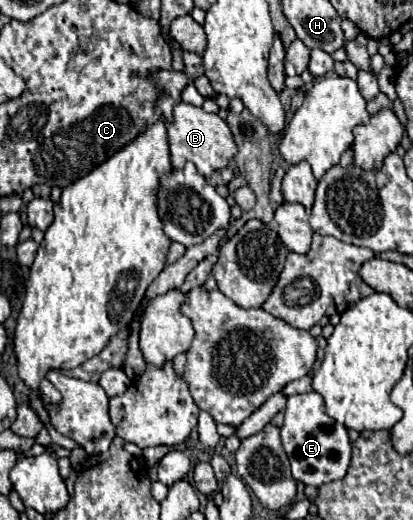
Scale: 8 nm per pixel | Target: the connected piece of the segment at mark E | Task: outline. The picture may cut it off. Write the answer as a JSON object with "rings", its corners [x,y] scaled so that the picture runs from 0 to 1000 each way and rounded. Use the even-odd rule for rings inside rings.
{"rings":[[[765,752],[697,763],[688,783],[683,856],[702,883],[707,917],[736,933],[760,933],[760,937],[828,921],[833,910],[843,906],[852,879],[852,856],[838,821],[789,798],[785,767]]]}

